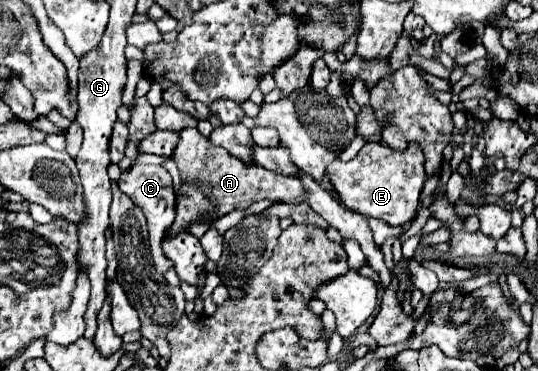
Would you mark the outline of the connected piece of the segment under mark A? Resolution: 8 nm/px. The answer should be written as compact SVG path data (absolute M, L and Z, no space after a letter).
M199 129L179 131L179 143L173 157L179 165L181 177L187 183L197 183L207 189L207 197L211 197L219 217L233 209L247 209L251 203L261 199L277 203L303 203L307 199L307 191L297 177L279 177L277 173L271 173L259 165L243 165L243 161L231 157L225 149L215 147L205 135L199 133Z

